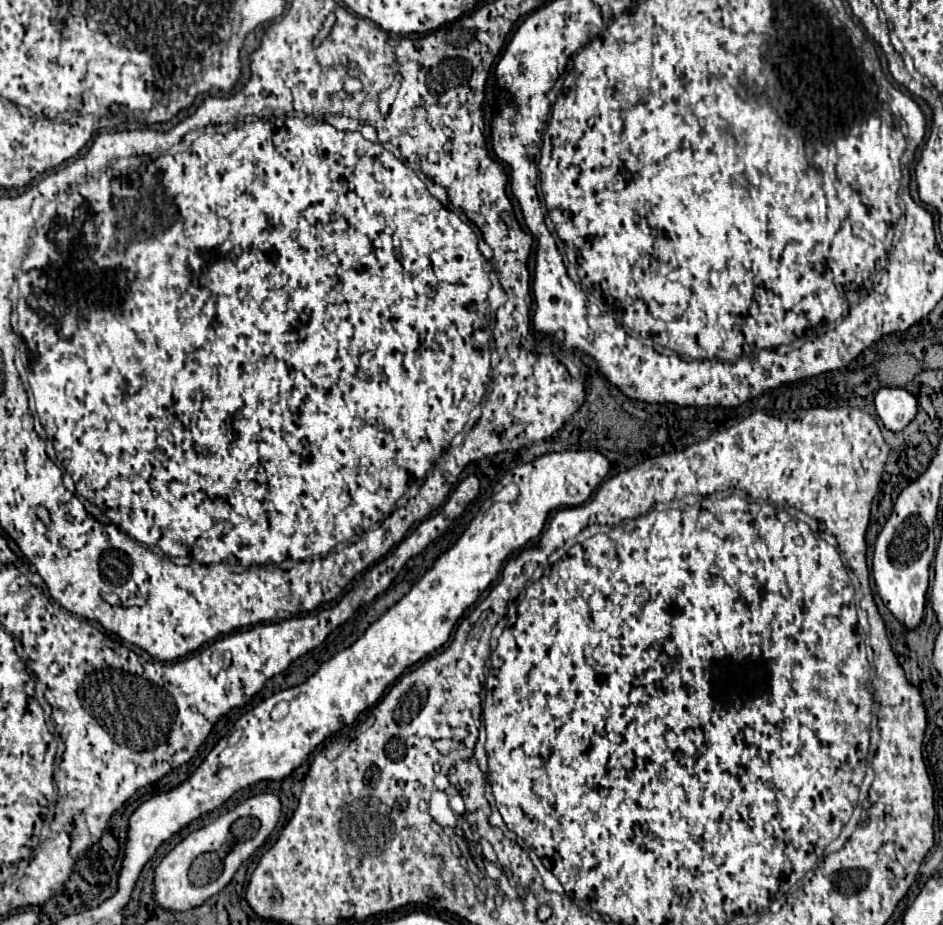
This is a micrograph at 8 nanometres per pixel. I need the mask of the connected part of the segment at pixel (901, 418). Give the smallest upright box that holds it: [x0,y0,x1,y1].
[875,388,917,430]

